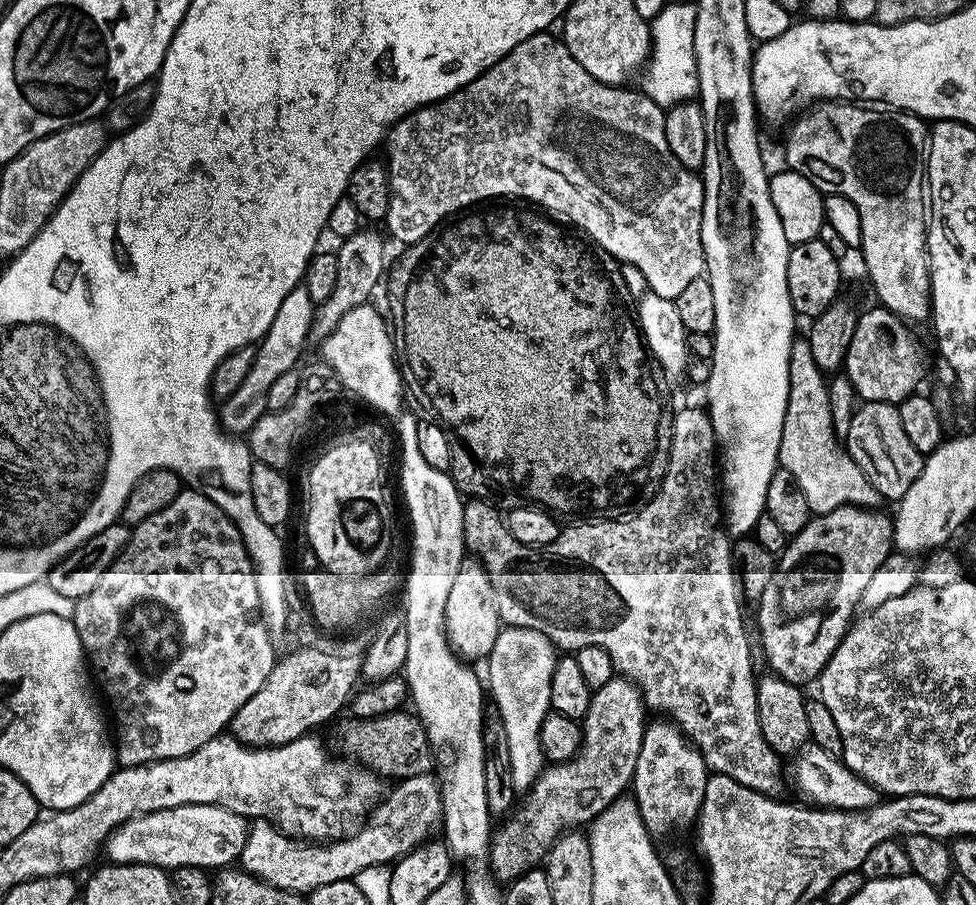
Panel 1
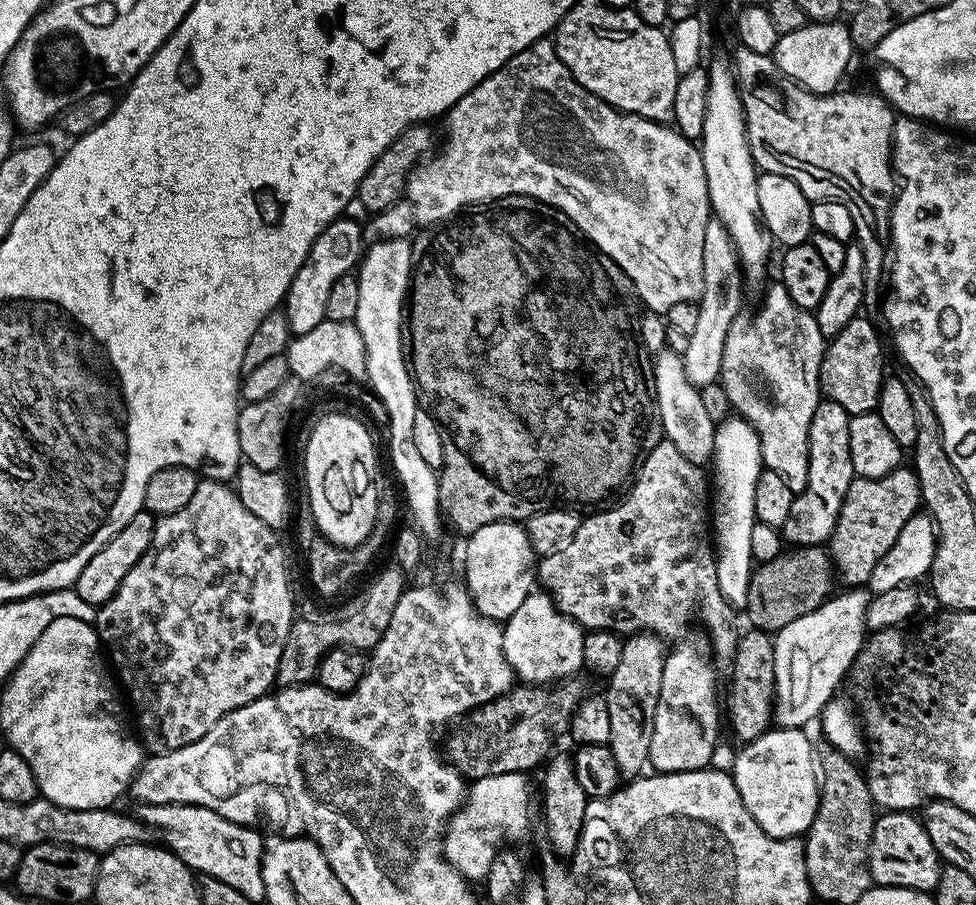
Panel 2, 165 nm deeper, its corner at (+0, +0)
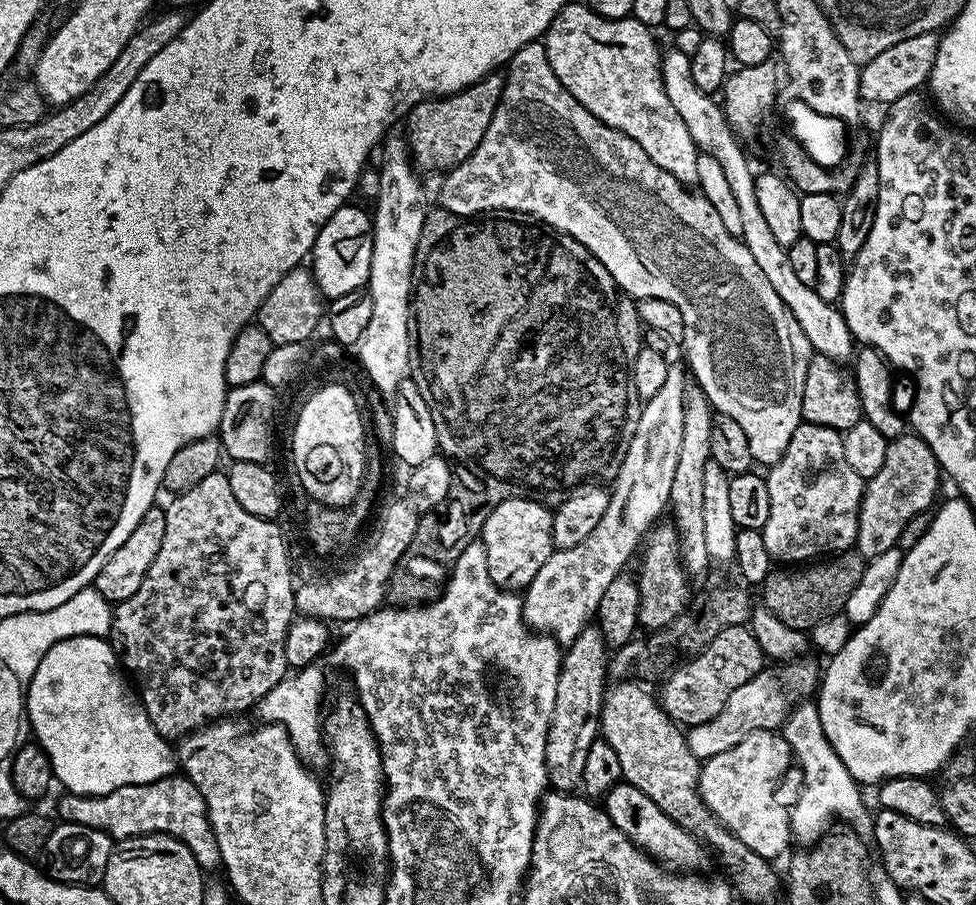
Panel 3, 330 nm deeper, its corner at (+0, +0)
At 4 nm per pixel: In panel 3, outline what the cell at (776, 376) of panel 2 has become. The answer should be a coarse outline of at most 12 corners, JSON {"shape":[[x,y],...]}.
{"shape":[[508,61],[439,207],[527,214],[678,306],[687,371],[779,462],[814,353],[743,239]]}

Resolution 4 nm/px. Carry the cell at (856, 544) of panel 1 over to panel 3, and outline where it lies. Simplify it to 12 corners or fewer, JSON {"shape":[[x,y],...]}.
{"shape":[[921,436],[888,441],[866,481],[855,547],[865,561],[901,543],[933,507],[940,463]]}

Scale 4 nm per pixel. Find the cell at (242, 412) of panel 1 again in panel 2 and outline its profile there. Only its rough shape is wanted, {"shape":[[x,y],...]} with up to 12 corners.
{"shape":[[361,225],[318,234],[282,311],[293,337],[325,320],[334,282],[362,259]]}

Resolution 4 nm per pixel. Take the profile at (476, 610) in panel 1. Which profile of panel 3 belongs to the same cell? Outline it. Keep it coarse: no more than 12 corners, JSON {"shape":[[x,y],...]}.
{"shape":[[510,498],[479,539],[490,578],[527,589],[553,554],[552,512]]}

